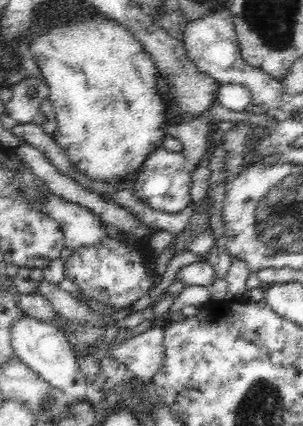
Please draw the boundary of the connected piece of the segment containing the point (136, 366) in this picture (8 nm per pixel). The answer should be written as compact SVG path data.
M165 298L153 307L153 316L149 318L151 326L145 331L125 340L122 344L113 345L111 358L125 363L131 376L137 377L141 381L149 382L155 375L155 370L159 367L159 363L163 361L163 328L157 324L157 321L164 318L164 313L170 309L170 305L174 299Z

